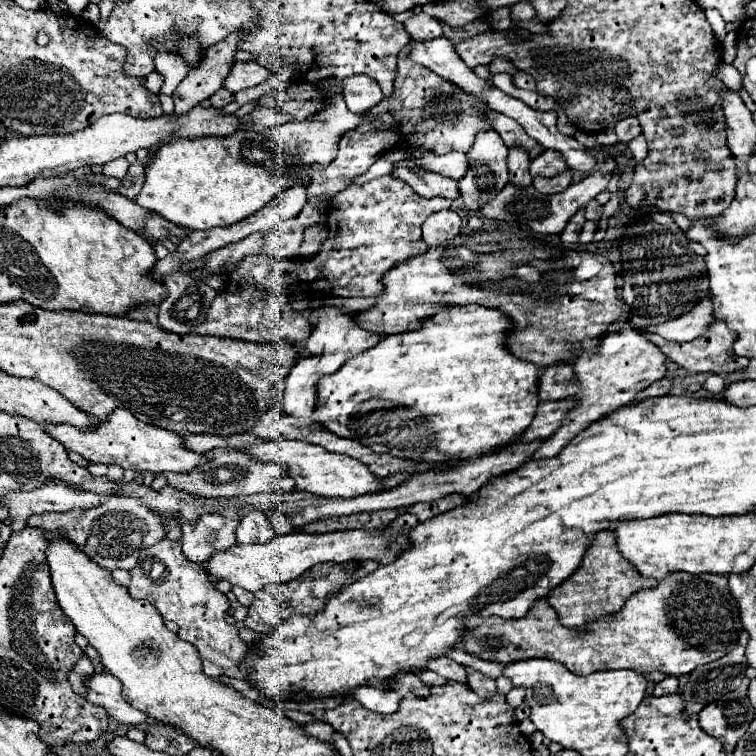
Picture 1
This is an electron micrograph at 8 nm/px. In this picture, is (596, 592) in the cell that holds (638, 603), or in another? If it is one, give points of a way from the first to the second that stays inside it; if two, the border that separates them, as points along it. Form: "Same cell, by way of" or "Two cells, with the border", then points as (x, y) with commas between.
Two cells, with the border (583, 630), (588, 621), (620, 611), (630, 595), (633, 595), (640, 589), (655, 587), (658, 581)

